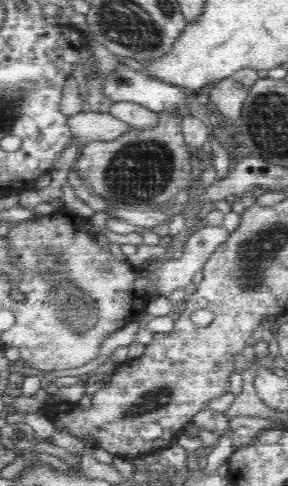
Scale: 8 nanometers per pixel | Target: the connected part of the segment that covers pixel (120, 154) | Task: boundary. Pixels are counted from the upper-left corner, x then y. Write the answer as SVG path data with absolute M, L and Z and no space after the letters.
M160 112L159 124L152 129L133 129L114 141L83 144L74 168L93 194L110 204L134 206L138 210L169 206L181 190L190 192L196 182L191 179L191 158L195 149L184 141L182 119L174 112Z

